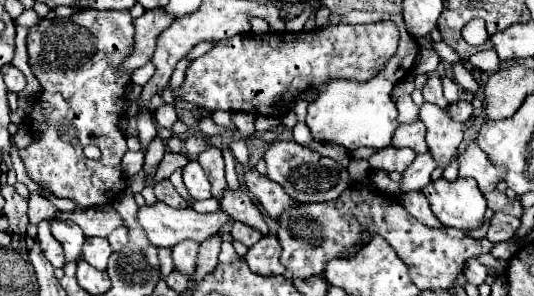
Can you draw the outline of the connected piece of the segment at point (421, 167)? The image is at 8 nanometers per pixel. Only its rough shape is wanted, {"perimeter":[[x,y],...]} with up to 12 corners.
{"perimeter":[[418,154],[400,182],[402,192],[422,190],[436,168],[432,154]]}

